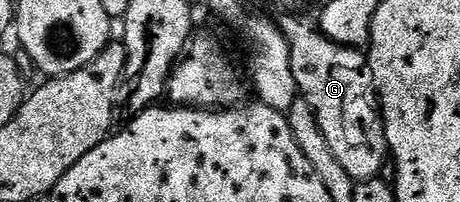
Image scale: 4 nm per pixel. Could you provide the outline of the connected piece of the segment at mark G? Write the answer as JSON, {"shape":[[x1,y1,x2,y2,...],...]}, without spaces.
{"shape":[[299,16,287,17,291,18,279,18,277,23,291,46,292,70,296,88,309,104,309,108,313,108,325,141,329,144,333,156,337,156,337,164,341,164,341,168,345,168,345,172,349,172,349,176,356,182,380,177,382,165,389,159,389,151,383,120,373,101,373,83,368,55,362,49,342,46,329,40,324,34,320,34,312,23,310,26,309,23,295,18]]}

